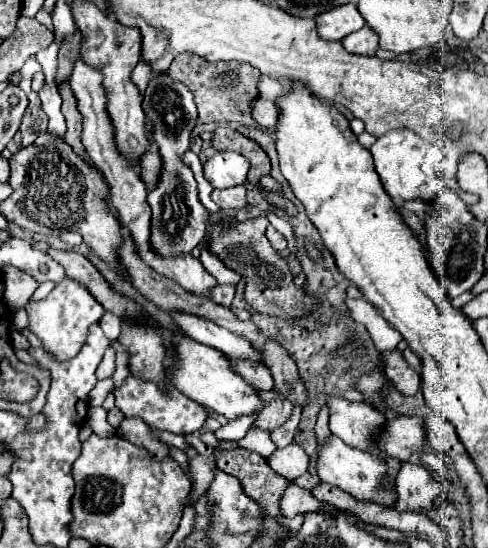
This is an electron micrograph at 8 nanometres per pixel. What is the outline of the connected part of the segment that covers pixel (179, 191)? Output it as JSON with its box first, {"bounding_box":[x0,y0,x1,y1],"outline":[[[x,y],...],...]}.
{"bounding_box":[142,73,208,255],"outline":[[[158,73],[150,79],[142,109],[152,125],[152,137],[162,157],[162,169],[158,185],[148,193],[152,207],[152,247],[164,255],[178,255],[178,251],[192,251],[202,239],[208,223],[208,211],[198,199],[198,183],[188,165],[182,163],[182,155],[190,149],[190,139],[198,123],[198,111],[192,91],[170,77],[170,73]]]}

